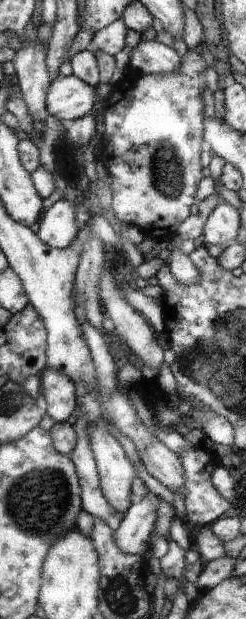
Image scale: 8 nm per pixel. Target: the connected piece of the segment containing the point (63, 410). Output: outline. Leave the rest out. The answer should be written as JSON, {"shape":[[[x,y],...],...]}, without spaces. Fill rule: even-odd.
{"shape":[[[46,369],[40,375],[41,393],[46,398],[48,416],[55,423],[66,422],[74,408],[78,407],[77,389],[65,375],[52,370]]]}

